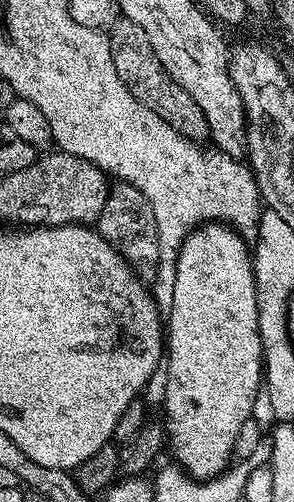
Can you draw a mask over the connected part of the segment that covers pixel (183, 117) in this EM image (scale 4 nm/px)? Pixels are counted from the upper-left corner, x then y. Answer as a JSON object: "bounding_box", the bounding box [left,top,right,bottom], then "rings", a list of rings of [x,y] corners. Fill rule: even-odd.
{"bounding_box":[109,17,209,144],"rings":[[[119,17],[109,29],[109,38],[113,69],[117,69],[117,77],[121,77],[125,89],[129,89],[129,93],[133,93],[135,100],[145,105],[145,109],[157,113],[161,121],[177,129],[177,133],[181,133],[192,143],[202,144],[209,136],[205,115],[198,108],[197,101],[193,101],[193,97],[189,97],[189,93],[185,93],[181,85],[177,85],[167,76],[161,61],[157,61],[153,53],[153,45],[149,45],[149,37],[145,37],[145,29],[141,29],[141,25],[133,25],[133,21]]]}

